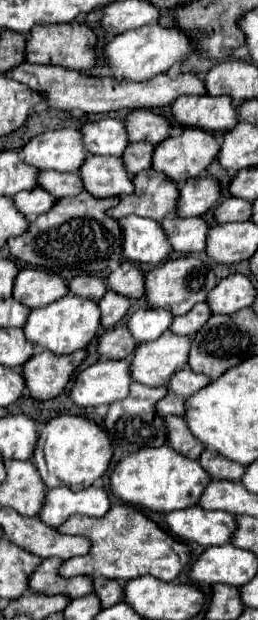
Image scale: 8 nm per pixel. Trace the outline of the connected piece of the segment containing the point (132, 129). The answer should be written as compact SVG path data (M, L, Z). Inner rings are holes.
M135 110L125 120L129 128L129 140L145 140L153 142L155 146L161 144L171 134L171 122L151 110Z

